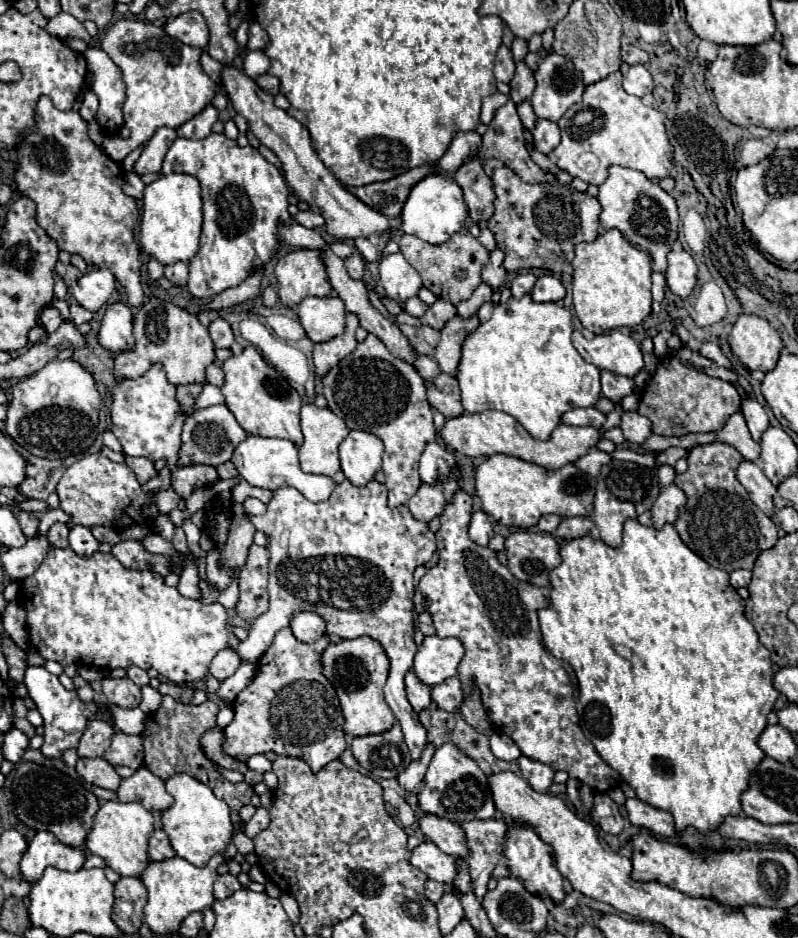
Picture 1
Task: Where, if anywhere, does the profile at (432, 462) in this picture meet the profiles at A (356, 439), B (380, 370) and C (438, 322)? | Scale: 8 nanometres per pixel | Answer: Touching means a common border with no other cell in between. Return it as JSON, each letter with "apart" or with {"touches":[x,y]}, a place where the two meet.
{"A":"apart","B":{"touches":[419,460]},"C":"apart"}

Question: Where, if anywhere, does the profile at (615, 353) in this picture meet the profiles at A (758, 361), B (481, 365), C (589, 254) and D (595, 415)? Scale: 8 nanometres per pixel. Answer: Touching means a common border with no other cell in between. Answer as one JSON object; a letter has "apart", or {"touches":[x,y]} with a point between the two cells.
{"A":"apart","B":{"touches":[581,355]},"C":{"touches":[609,330]},"D":"apart"}

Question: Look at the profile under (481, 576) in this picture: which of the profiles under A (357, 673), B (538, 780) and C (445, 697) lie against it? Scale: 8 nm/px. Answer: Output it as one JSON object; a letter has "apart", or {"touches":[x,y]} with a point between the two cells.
{"A":"apart","B":{"touches":[539,761]},"C":{"touches":[461,683]}}

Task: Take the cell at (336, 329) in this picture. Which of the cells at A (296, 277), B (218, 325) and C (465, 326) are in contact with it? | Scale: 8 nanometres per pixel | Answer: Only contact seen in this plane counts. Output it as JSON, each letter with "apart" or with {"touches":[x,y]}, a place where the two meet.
{"A":{"touches":[311,296]},"B":"apart","C":"apart"}

